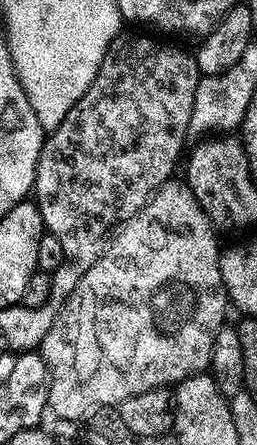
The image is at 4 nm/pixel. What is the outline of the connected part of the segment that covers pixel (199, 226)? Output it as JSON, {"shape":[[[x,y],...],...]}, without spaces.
{"shape":[[[176,182],[163,183],[141,211],[120,224],[102,257],[86,269],[70,293],[38,348],[48,367],[47,410],[60,419],[79,420],[94,405],[115,408],[138,393],[175,385],[209,370],[214,337],[225,326],[224,314],[230,311],[220,272],[221,248],[216,247],[217,232],[187,182]]]}

